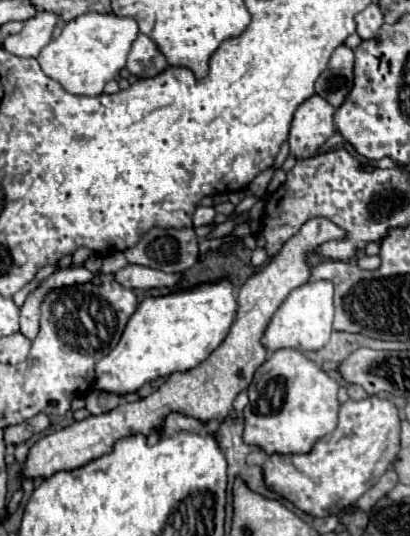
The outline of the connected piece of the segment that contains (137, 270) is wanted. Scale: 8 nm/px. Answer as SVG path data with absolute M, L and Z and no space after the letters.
M127 264L115 274L115 280L125 288L173 288L179 280L177 274L167 274L155 268Z

